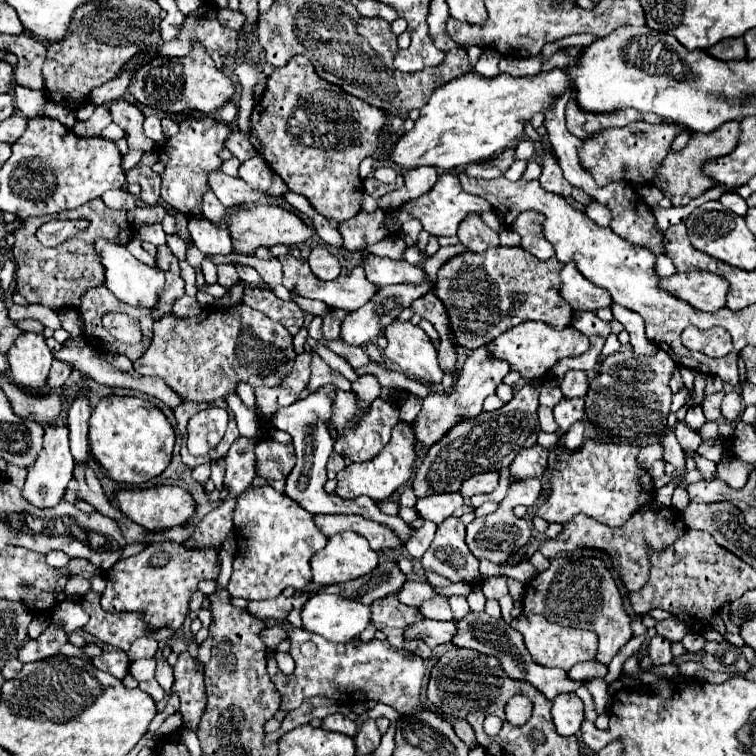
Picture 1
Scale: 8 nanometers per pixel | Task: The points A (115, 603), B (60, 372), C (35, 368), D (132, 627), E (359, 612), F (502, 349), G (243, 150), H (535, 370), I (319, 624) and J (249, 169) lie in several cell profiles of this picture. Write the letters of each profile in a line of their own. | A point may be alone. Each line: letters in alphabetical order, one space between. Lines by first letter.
A
B
C
D
E I
F H
G
J

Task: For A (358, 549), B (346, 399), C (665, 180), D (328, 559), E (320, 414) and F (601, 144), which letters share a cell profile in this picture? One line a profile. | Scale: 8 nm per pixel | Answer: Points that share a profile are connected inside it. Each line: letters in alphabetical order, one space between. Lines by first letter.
A D
B
C
E
F

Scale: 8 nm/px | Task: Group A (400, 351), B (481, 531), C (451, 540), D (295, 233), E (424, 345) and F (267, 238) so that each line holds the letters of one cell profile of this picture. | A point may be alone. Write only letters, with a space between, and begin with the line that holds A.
A E
B
C
D F

